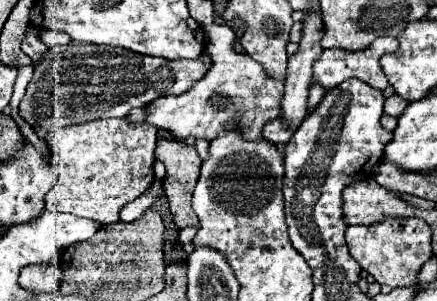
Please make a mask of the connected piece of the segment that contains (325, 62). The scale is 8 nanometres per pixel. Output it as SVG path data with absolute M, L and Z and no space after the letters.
M378 37L372 45L368 45L362 51L344 51L344 49L324 49L320 59L314 63L314 81L324 85L324 89L332 89L340 85L344 79L356 77L376 89L386 89L388 79L380 67L380 57L386 53L392 53L398 49L398 39L396 37Z

